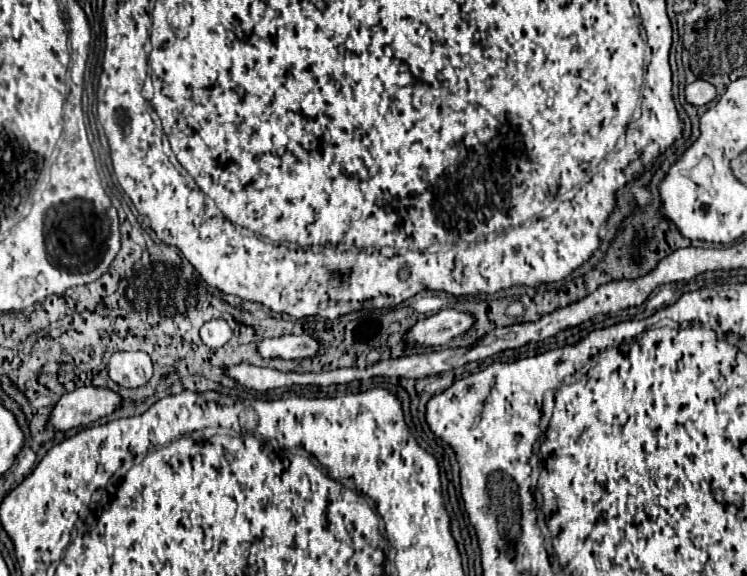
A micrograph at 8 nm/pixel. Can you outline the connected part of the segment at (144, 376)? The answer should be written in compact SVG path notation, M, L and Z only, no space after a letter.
M115 352L109 360L107 372L121 388L139 388L153 376L151 356L147 352Z

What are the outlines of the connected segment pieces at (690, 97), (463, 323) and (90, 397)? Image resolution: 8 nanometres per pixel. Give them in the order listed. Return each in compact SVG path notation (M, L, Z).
M695 80L685 86L685 100L693 106L705 106L715 98L715 88L705 80Z
M445 308L425 320L419 320L407 334L407 342L415 346L443 346L451 338L471 330L475 316L469 312L459 312Z
M83 386L65 394L55 404L49 424L55 430L71 430L97 422L99 418L113 414L121 406L123 406L123 398L119 392L111 388Z

